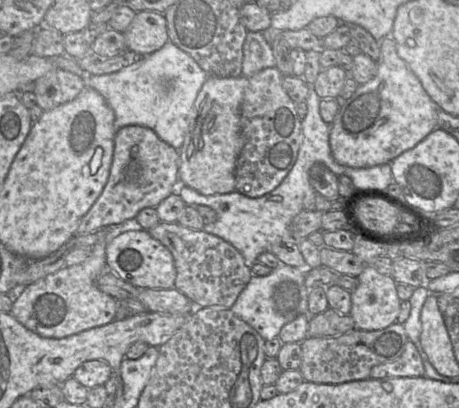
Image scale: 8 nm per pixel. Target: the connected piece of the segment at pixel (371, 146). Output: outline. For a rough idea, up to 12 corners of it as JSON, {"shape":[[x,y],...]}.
{"shape":[[379,41],[377,73],[330,128],[335,161],[390,164],[438,127],[440,107]]}

